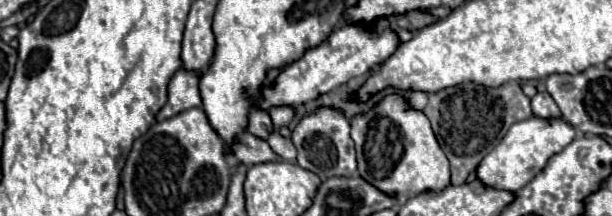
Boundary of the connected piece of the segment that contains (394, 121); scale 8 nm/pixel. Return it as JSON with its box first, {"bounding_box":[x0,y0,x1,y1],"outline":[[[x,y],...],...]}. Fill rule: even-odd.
{"bounding_box":[351,95,449,197],"outline":[[[401,95],[385,97],[373,111],[351,119],[351,139],[357,149],[359,175],[381,193],[415,197],[425,191],[443,191],[449,185],[449,161],[441,151],[429,119],[409,109]]]}

